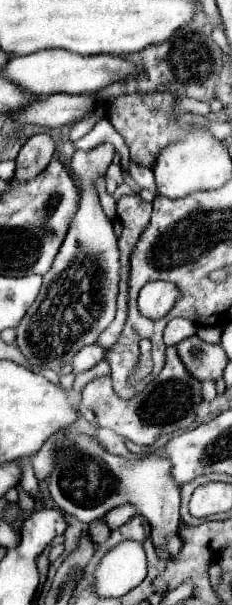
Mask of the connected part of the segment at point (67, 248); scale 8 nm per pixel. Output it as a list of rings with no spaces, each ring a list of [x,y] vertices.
[[[101,144],[89,152],[77,150],[69,160],[69,170],[73,172],[79,188],[77,212],[71,218],[67,236],[53,260],[53,266],[43,276],[43,286],[37,300],[17,326],[17,348],[31,364],[39,368],[59,372],[61,366],[71,362],[83,346],[95,344],[99,334],[115,318],[121,266],[119,246],[113,224],[105,216],[95,188],[95,180],[105,176],[113,154],[115,148],[111,144]]]

